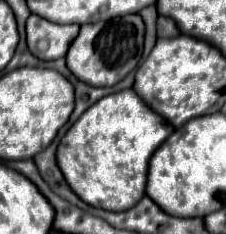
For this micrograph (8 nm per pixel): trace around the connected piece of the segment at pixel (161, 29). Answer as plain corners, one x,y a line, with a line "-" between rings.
158,16
158,22
156,22
156,34
158,38
176,38
180,32
174,24
172,18
166,18
166,16

